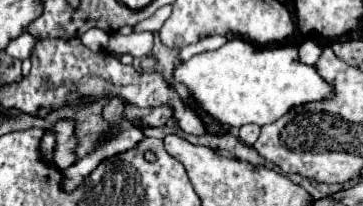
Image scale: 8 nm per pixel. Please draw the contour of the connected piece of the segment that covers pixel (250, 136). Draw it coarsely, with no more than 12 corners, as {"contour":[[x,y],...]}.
{"contour":[[243,125],[239,139],[253,145],[259,137],[259,125]]}

